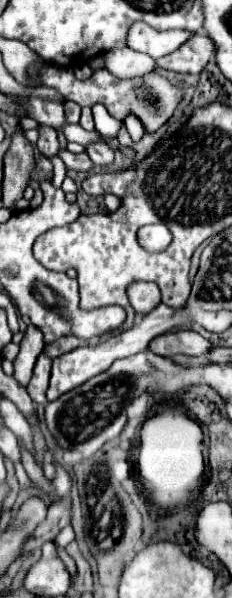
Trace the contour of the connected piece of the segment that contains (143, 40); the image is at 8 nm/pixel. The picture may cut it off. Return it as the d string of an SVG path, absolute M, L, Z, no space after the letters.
M134 23L128 33L128 47L134 51L142 51L152 59L160 59L172 51L176 51L182 43L186 43L194 33L192 31L156 31L146 23Z

